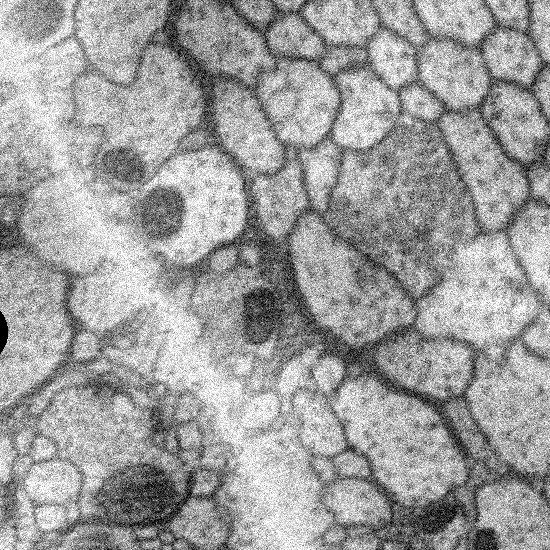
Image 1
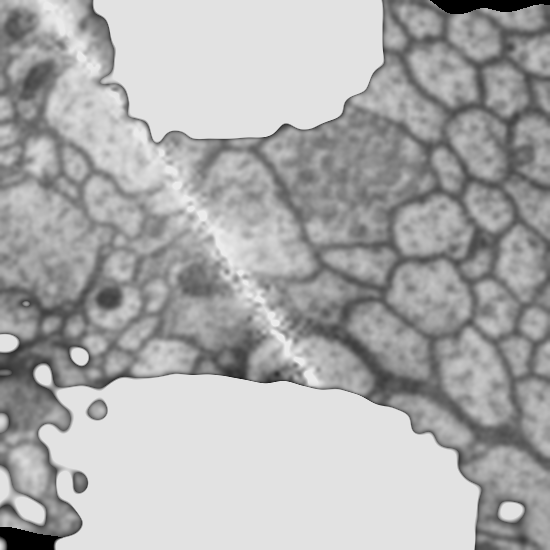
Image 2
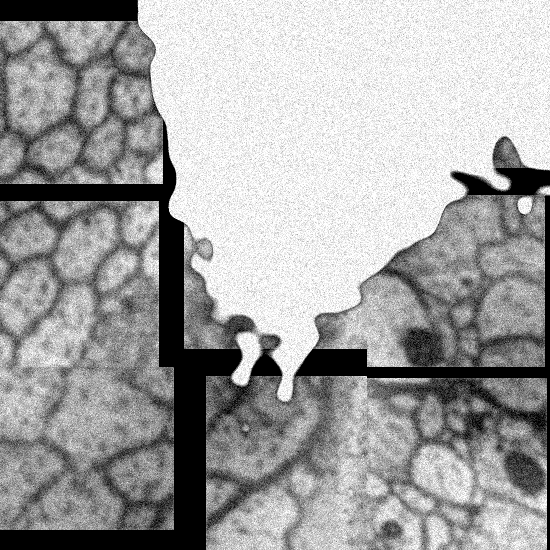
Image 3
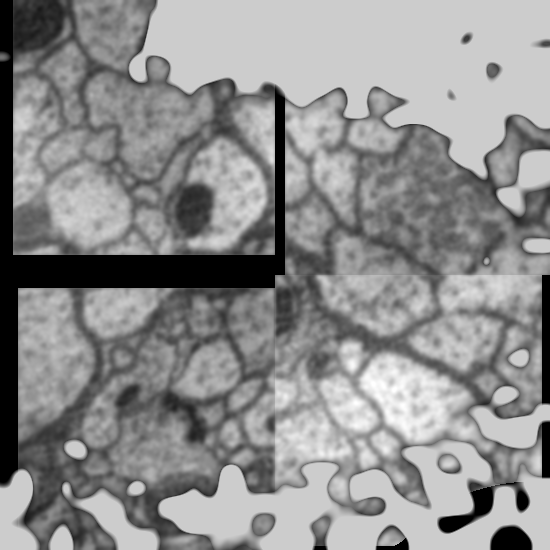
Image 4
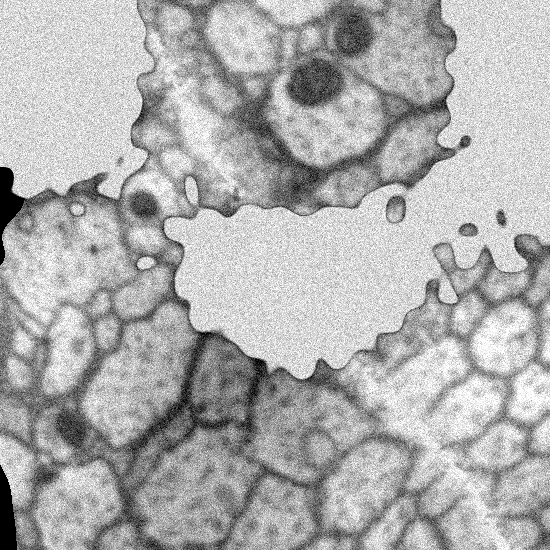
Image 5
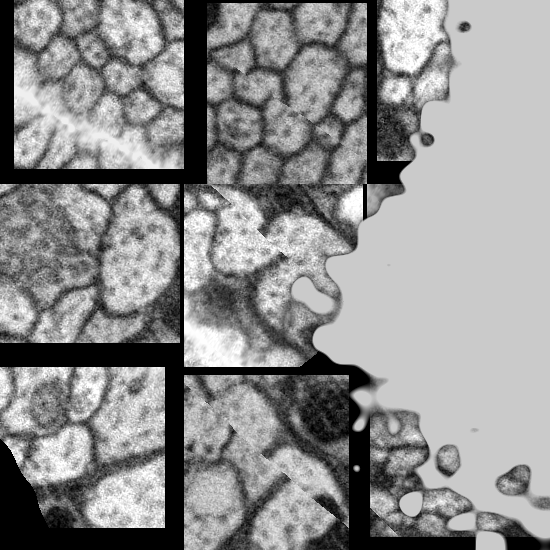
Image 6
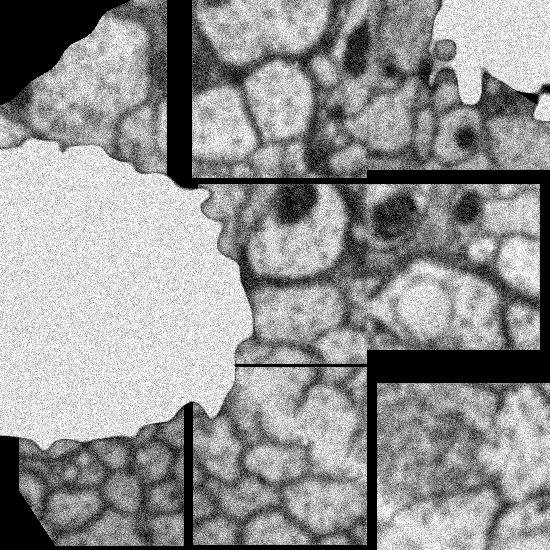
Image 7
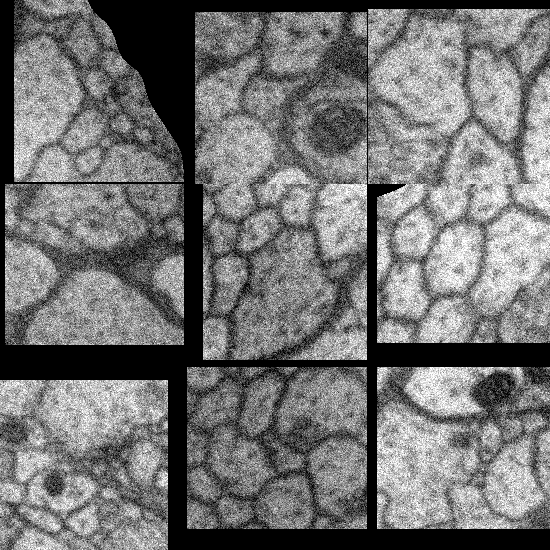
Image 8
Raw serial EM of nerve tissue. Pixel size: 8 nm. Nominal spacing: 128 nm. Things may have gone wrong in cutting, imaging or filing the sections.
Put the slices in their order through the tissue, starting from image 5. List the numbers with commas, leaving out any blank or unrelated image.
5, 1, 2, 4, 7, 3, 8, 6

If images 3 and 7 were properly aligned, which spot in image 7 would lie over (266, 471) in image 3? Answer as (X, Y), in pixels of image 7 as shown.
(494, 285)

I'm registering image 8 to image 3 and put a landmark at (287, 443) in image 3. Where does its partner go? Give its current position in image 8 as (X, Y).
(323, 39)

